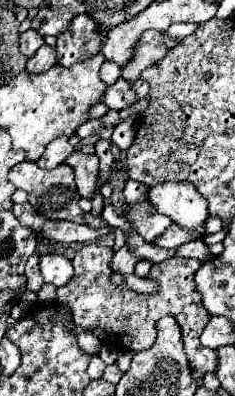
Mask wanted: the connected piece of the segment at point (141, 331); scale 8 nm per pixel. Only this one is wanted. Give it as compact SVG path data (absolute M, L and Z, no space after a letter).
M87 244L75 254L73 278L65 286L57 288L57 302L71 308L73 322L93 332L103 344L117 346L121 350L139 352L154 344L157 336L155 322L161 316L171 314L183 330L183 344L185 344L185 352L187 352L187 360L191 368L197 370L199 374L213 372L217 352L201 346L199 342L199 336L209 320L209 312L203 308L201 296L195 292L195 284L193 284L193 274L201 264L195 258L179 258L179 256L153 264L149 278L159 282L159 292L157 294L133 294L125 286L117 288L109 284L111 258L113 258L113 250L107 246L99 246L99 244Z

